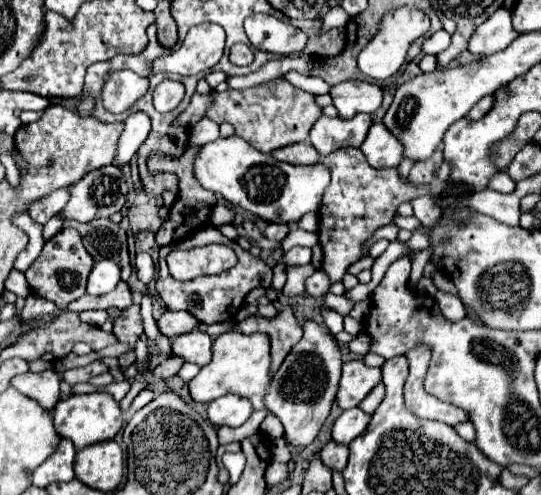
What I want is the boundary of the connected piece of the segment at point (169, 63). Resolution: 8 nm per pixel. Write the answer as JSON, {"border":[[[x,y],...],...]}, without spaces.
{"border":[[[218,24],[194,26],[184,44],[168,56],[160,56],[152,62],[152,74],[178,74],[196,76],[214,68],[222,58],[224,30]]]}

